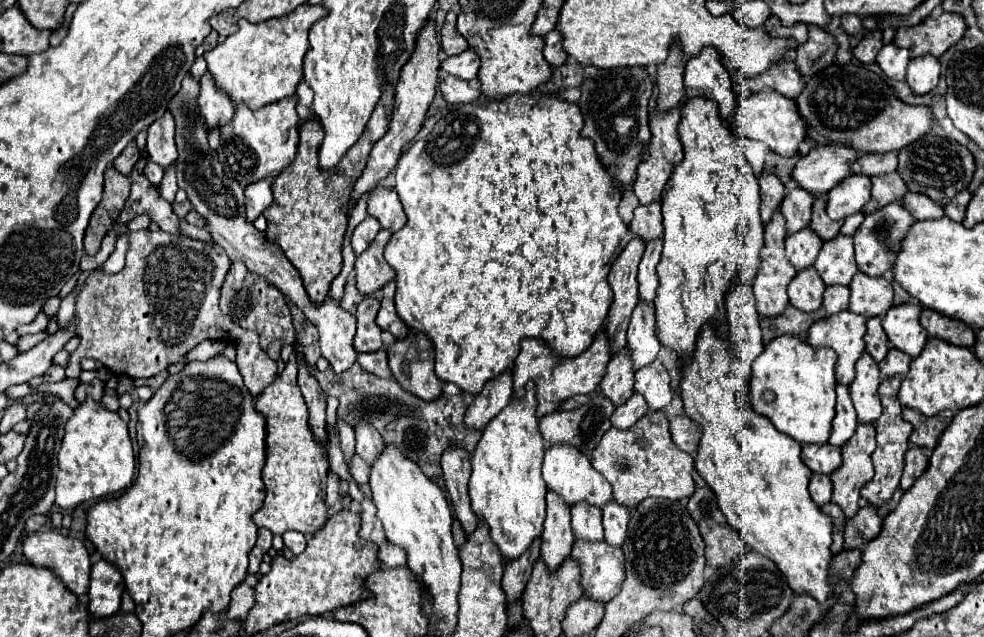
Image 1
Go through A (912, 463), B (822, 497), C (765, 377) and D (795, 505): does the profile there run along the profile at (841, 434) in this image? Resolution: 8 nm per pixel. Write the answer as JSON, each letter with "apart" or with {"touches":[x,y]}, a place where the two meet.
{"A":"apart","B":"apart","C":{"touches":[832,419]},"D":"apart"}

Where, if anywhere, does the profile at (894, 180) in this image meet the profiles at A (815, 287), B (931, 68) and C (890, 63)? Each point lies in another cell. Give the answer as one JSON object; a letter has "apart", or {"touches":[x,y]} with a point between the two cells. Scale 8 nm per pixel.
{"A":"apart","B":"apart","C":"apart"}

